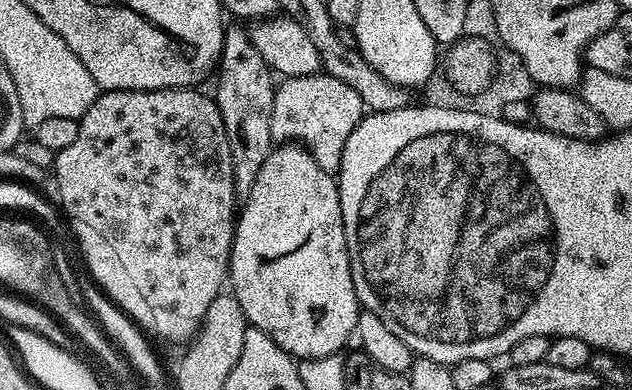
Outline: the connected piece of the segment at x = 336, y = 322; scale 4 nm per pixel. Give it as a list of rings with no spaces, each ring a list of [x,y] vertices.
[[[278,144],[270,151],[268,160],[260,168],[260,176],[256,176],[256,184],[252,184],[252,192],[241,203],[240,213],[236,218],[234,228],[234,243],[230,253],[230,272],[228,275],[228,286],[234,298],[240,304],[249,325],[260,328],[284,352],[288,352],[295,360],[305,360],[307,358],[319,358],[320,356],[332,356],[339,353],[346,341],[355,337],[358,328],[358,316],[360,313],[360,303],[356,296],[356,288],[352,284],[352,268],[350,267],[350,257],[348,256],[348,244],[346,243],[346,233],[344,232],[344,220],[340,212],[340,196],[338,195],[338,183],[335,175],[324,172],[316,164],[316,160],[310,155],[310,151],[301,144]]]

